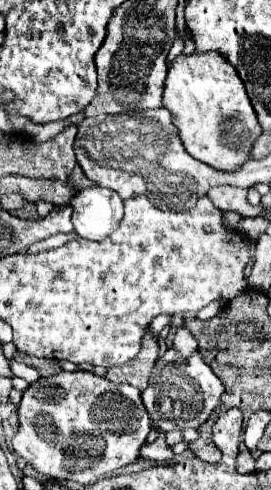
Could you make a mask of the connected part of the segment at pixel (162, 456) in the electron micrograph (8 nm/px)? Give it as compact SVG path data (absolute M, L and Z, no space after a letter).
M160 431L160 437L154 443L144 445L142 451L140 451L140 457L142 459L152 459L152 461L170 461L174 457L174 451L166 443L166 433Z

